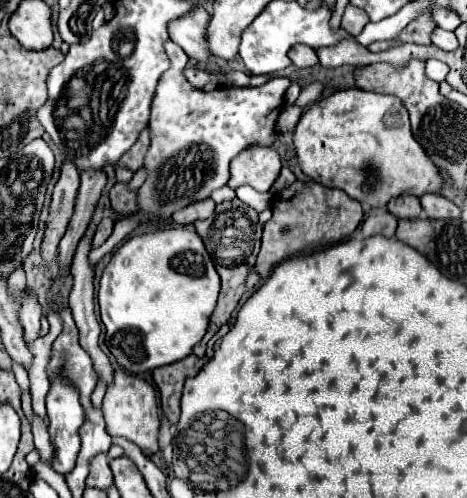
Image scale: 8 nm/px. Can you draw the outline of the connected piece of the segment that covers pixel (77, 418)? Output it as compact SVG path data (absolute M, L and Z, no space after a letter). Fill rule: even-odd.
M57 377L47 393L47 417L51 421L49 425L49 437L51 437L51 445L55 449L53 459L51 459L51 467L61 473L67 475L73 467L75 467L75 459L79 453L79 427L85 421L83 415L83 407L79 403L79 393L75 391L75 387L71 387L63 377Z

